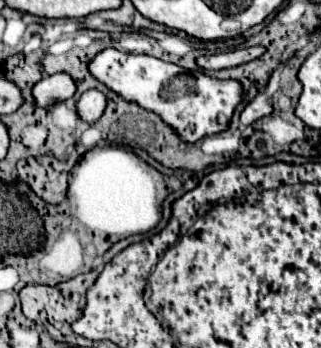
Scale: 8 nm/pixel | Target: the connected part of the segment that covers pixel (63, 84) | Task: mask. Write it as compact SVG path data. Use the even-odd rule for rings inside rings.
M68 73L44 75L42 81L34 85L34 97L40 107L48 107L70 99L76 93L76 83Z

